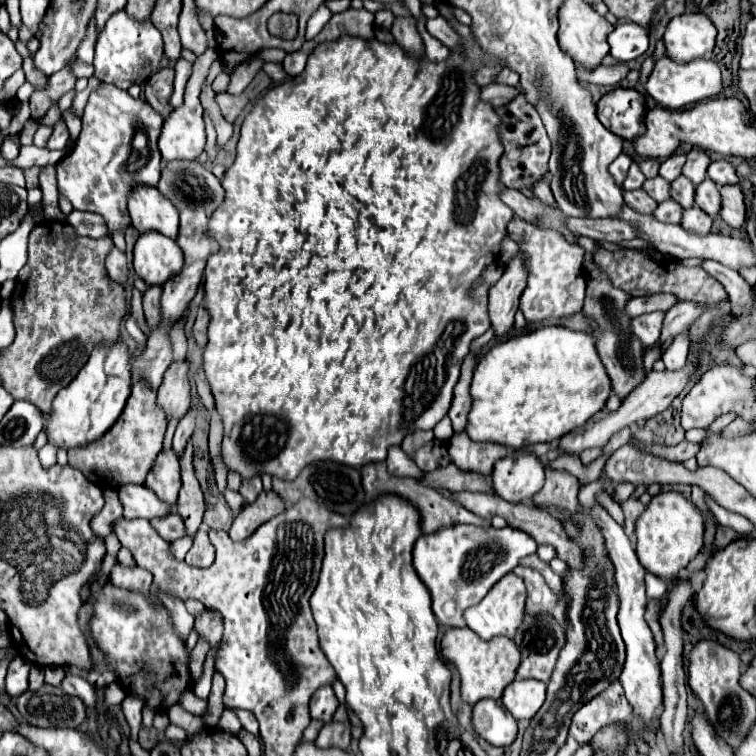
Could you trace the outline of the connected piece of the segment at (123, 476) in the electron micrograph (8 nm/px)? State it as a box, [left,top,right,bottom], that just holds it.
[68,381,166,489]

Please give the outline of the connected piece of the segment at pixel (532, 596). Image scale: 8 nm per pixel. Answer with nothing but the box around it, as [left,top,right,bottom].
[514,567,566,625]

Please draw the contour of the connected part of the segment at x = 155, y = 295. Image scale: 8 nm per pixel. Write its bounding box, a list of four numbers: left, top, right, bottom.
[144,285,162,329]

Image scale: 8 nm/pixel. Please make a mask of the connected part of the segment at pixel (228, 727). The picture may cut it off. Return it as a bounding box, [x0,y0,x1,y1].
[218,709,242,735]

